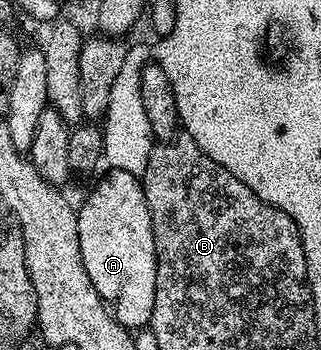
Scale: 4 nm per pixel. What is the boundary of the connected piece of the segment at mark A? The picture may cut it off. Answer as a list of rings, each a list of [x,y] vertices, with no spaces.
[[[109,169],[88,194],[88,202],[78,206],[78,240],[82,264],[90,284],[110,307],[116,323],[129,332],[147,327],[154,312],[156,253],[150,208],[146,204],[143,181],[137,175]]]

